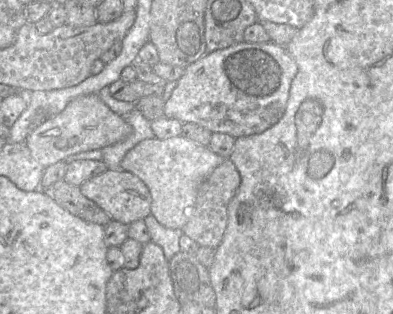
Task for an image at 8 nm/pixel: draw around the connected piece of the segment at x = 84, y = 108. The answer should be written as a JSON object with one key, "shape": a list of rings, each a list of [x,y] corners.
{"shape":[[[97,93],[79,96],[59,114],[37,126],[26,138],[25,144],[32,156],[45,168],[66,157],[113,145],[132,132],[125,119],[113,112]]]}

